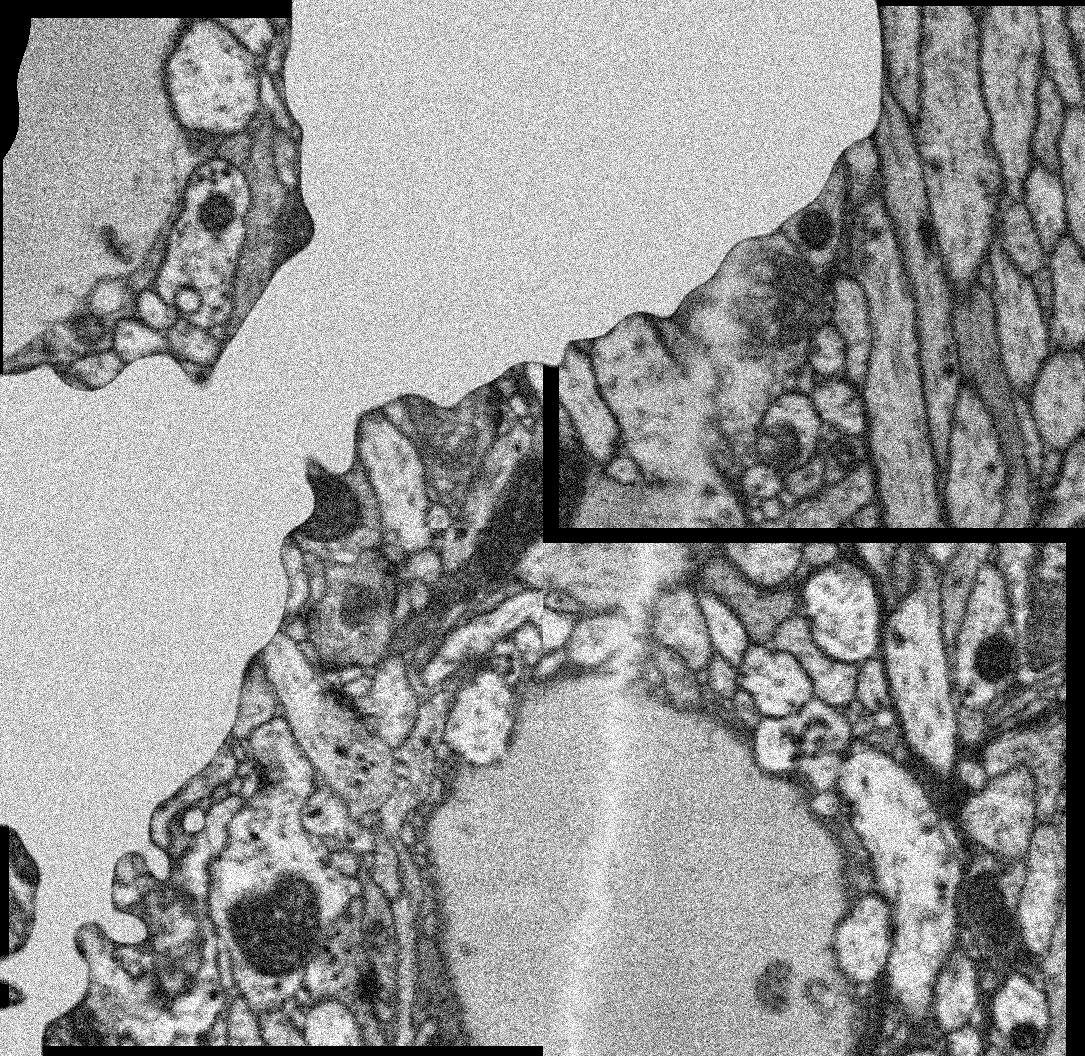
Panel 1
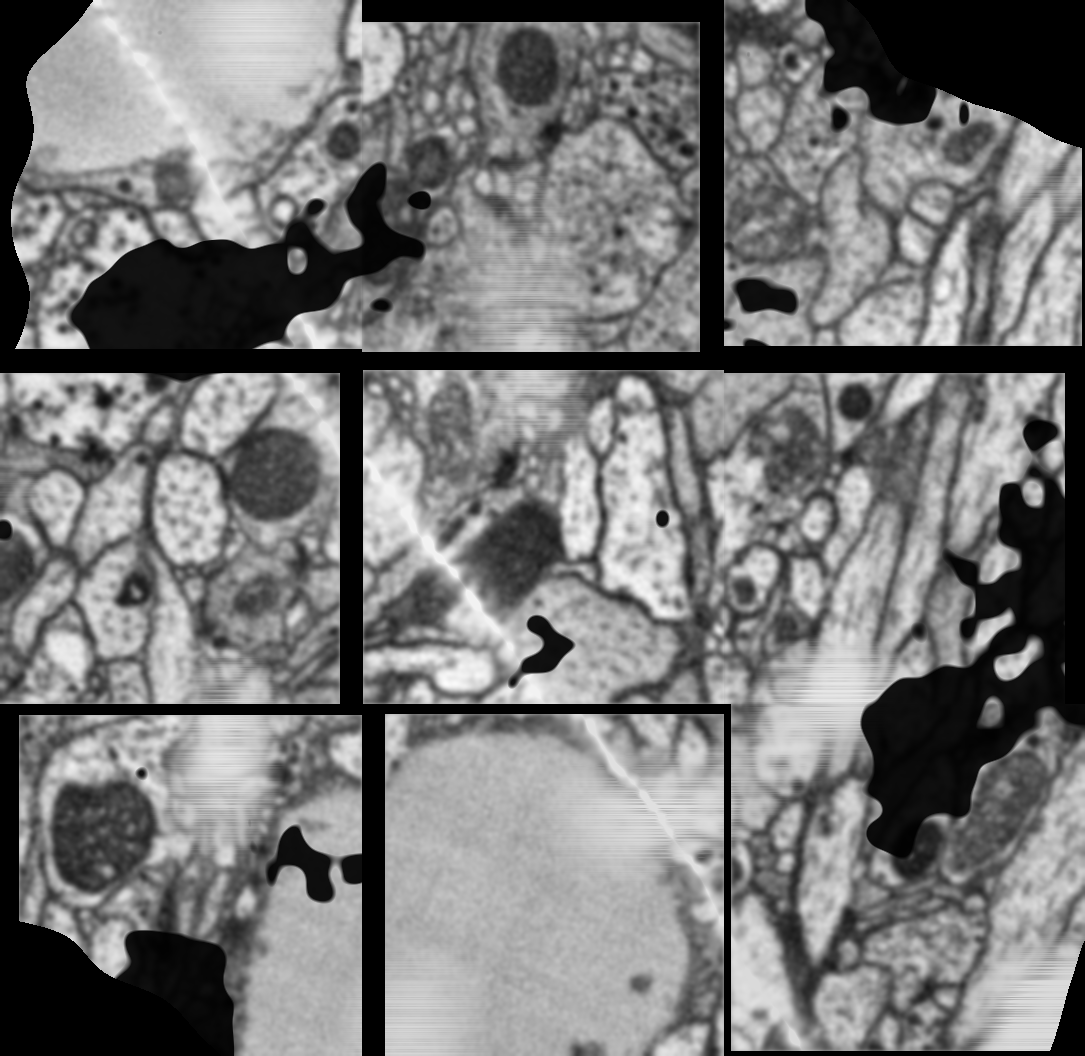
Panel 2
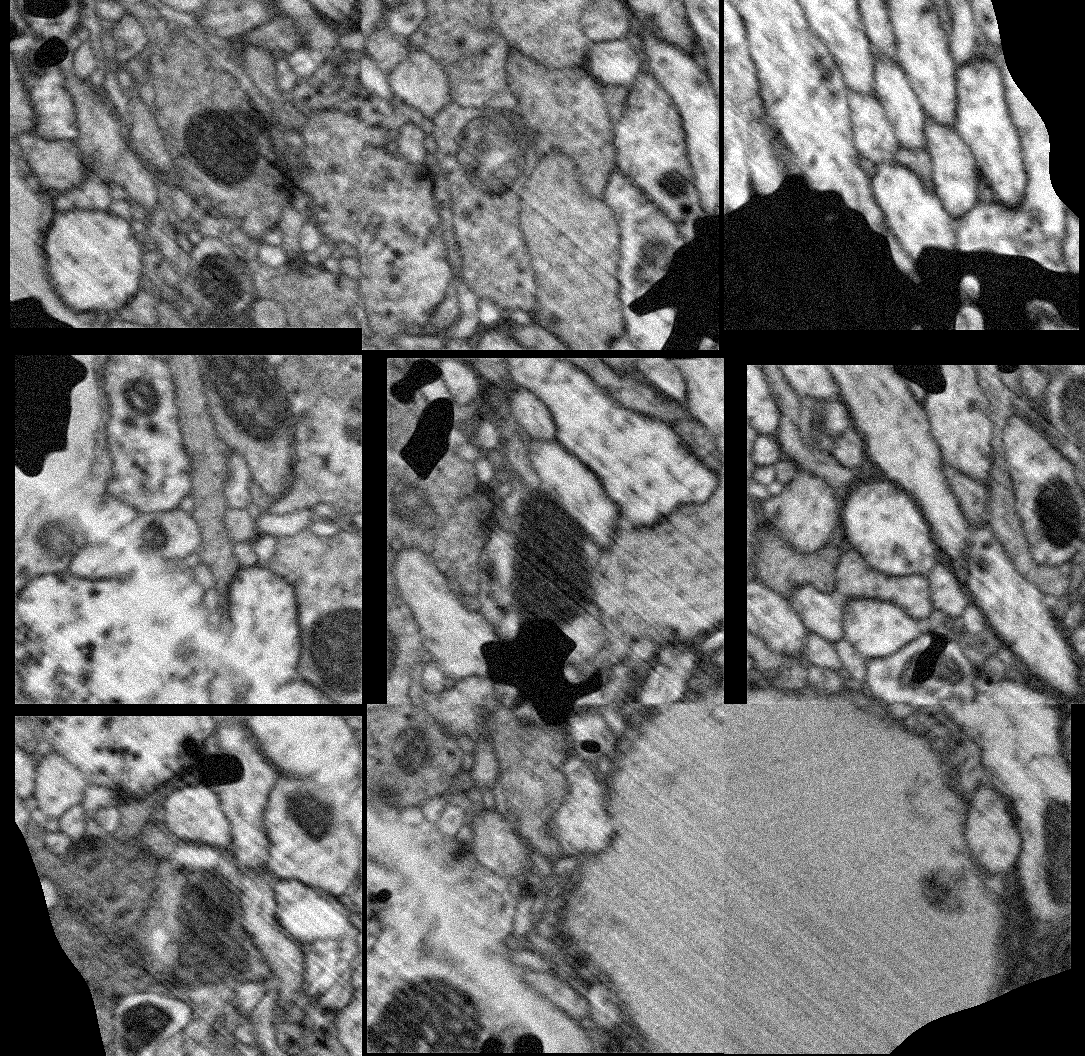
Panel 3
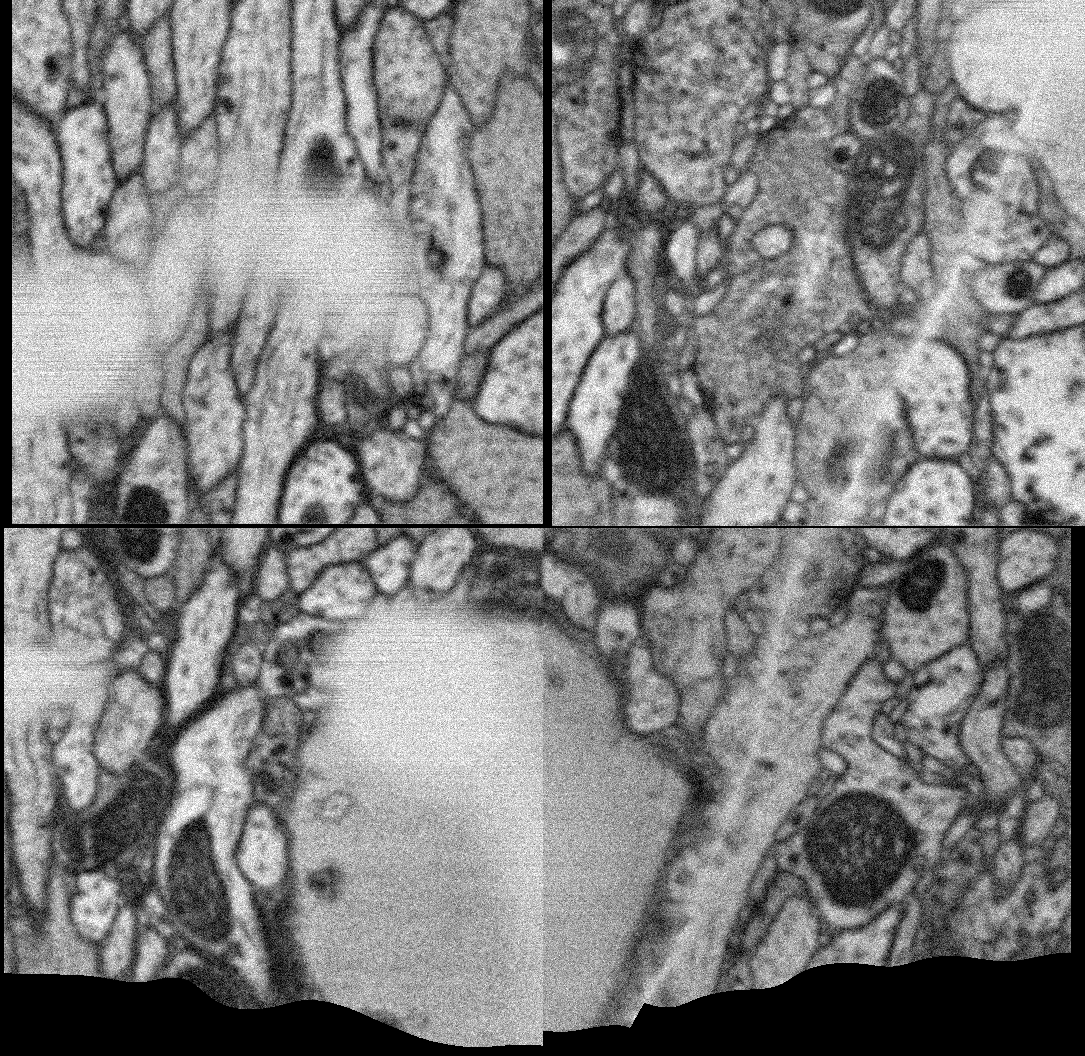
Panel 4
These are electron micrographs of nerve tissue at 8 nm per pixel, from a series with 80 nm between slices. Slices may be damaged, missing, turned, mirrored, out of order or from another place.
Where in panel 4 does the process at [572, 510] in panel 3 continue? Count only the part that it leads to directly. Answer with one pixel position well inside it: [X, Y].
[594, 413]

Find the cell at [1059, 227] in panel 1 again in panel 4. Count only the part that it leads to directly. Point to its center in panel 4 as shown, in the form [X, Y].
[163, 142]

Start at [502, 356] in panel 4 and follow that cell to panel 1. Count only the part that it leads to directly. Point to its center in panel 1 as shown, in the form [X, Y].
[663, 426]

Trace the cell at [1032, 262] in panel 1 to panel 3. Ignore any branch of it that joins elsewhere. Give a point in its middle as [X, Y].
[873, 139]

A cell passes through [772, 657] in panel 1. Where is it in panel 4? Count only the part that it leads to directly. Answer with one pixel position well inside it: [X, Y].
[343, 592]

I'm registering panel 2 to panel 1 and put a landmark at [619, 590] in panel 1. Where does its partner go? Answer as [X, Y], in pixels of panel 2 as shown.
[569, 679]

